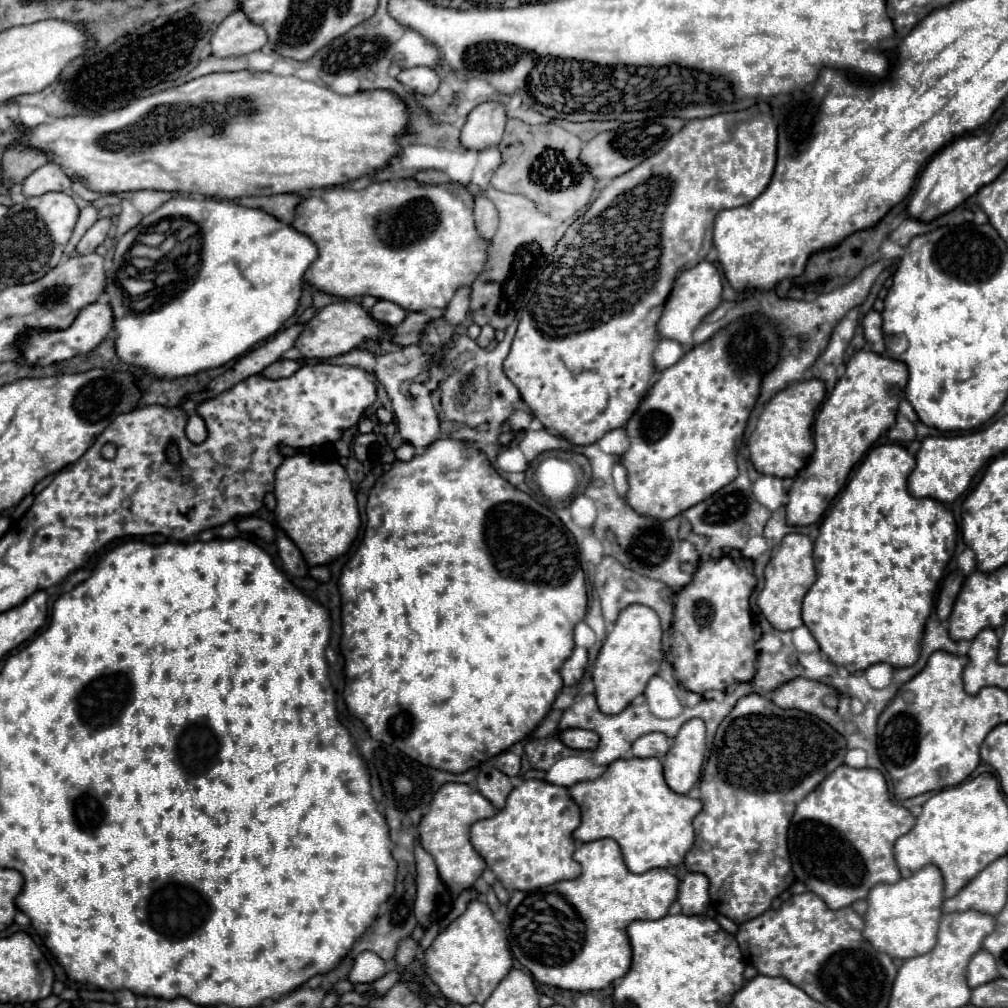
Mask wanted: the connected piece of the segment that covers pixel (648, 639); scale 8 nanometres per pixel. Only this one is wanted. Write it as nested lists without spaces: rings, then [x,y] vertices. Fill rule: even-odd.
[[[630,605],[626,607],[616,623],[610,635],[604,639],[604,645],[594,661],[592,669],[592,681],[596,685],[596,699],[598,707],[606,715],[616,715],[618,711],[626,709],[630,701],[644,693],[646,683],[650,677],[658,673],[660,661],[662,661],[662,629],[660,629],[660,619],[654,609],[646,605]]]

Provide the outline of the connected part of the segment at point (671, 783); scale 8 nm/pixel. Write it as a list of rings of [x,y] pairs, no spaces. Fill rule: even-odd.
[[[690,719],[682,725],[678,735],[674,737],[674,745],[666,753],[662,767],[664,767],[664,777],[666,783],[672,791],[676,793],[688,793],[692,785],[700,779],[702,765],[704,765],[704,753],[706,753],[706,725],[702,719]]]

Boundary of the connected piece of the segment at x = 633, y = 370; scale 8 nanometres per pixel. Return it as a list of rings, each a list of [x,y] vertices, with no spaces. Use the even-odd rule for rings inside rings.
[[[758,101],[756,105],[752,105],[744,111],[718,113],[718,115],[712,115],[706,119],[692,119],[678,133],[674,133],[660,151],[656,151],[654,155],[644,159],[632,171],[612,179],[600,191],[600,195],[588,207],[588,211],[584,215],[580,215],[568,227],[564,237],[558,241],[556,251],[552,253],[552,261],[546,265],[546,269],[540,275],[536,293],[532,295],[532,299],[528,301],[528,305],[520,317],[512,349],[504,361],[506,377],[518,387],[522,401],[532,409],[534,417],[540,419],[546,429],[556,431],[560,437],[564,437],[576,445],[590,445],[590,443],[596,443],[604,433],[626,425],[626,421],[636,411],[642,397],[646,395],[650,379],[656,371],[652,355],[660,343],[660,337],[656,333],[656,325],[658,325],[658,319],[662,317],[662,311],[656,311],[656,309],[664,307],[666,297],[672,291],[674,279],[682,271],[698,265],[712,249],[712,223],[714,223],[716,213],[722,209],[734,209],[734,207],[740,207],[740,205],[754,201],[768,187],[772,173],[774,173],[774,163],[776,163],[776,121],[774,121],[770,105],[766,101]]]

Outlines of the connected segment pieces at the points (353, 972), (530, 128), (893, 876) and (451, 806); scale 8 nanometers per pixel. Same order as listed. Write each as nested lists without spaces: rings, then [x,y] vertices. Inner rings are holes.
[[[366,951],[360,953],[354,959],[354,965],[348,973],[348,981],[352,983],[372,983],[380,977],[384,977],[388,973],[388,963],[384,959],[380,959],[376,953]]]
[[[508,119],[498,149],[502,153],[502,163],[490,179],[494,189],[524,195],[534,201],[538,211],[558,221],[576,217],[588,205],[596,179],[586,167],[582,167],[582,163],[578,163],[578,151],[582,149],[580,137],[568,133],[556,123],[526,125],[518,119]]]
[[[840,765],[796,805],[796,813],[788,829],[788,849],[794,875],[810,891],[822,897],[830,909],[842,909],[858,899],[866,899],[868,891],[876,883],[896,883],[900,879],[892,849],[896,839],[914,827],[914,821],[914,815],[906,807],[892,803],[886,779],[878,769]]]
[[[446,783],[432,799],[430,811],[422,817],[418,825],[418,835],[422,841],[422,847],[434,857],[438,875],[444,881],[444,885],[450,889],[452,897],[456,899],[464,889],[472,887],[474,881],[482,875],[486,869],[486,863],[480,853],[470,843],[470,827],[480,821],[494,817],[496,807],[484,797],[478,795],[478,789],[462,783]]]

